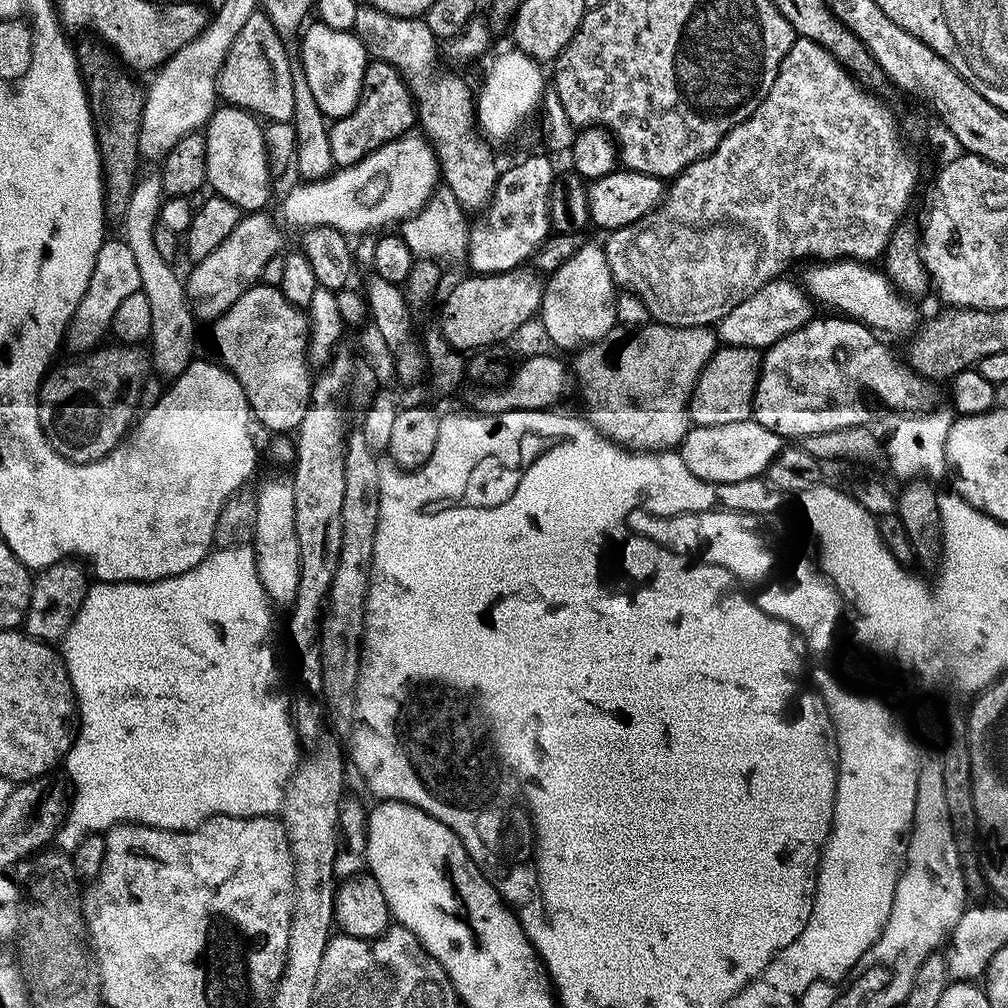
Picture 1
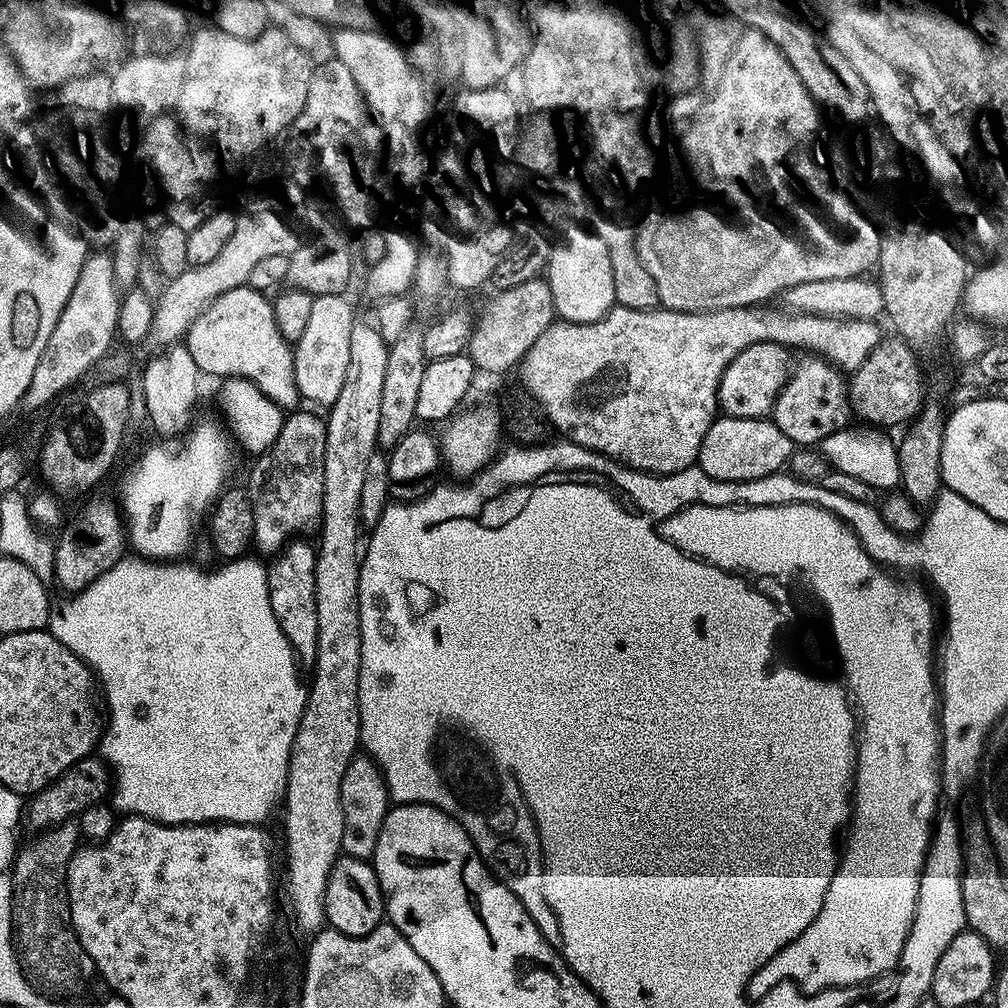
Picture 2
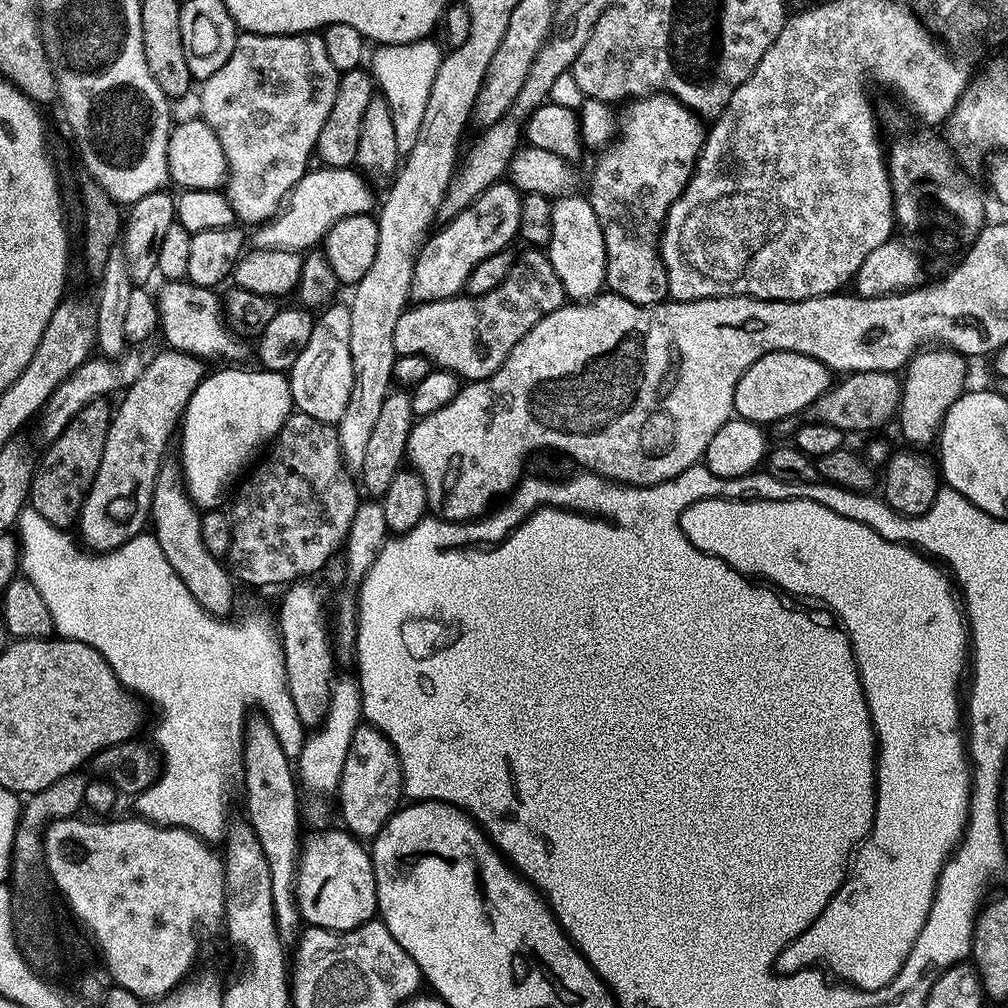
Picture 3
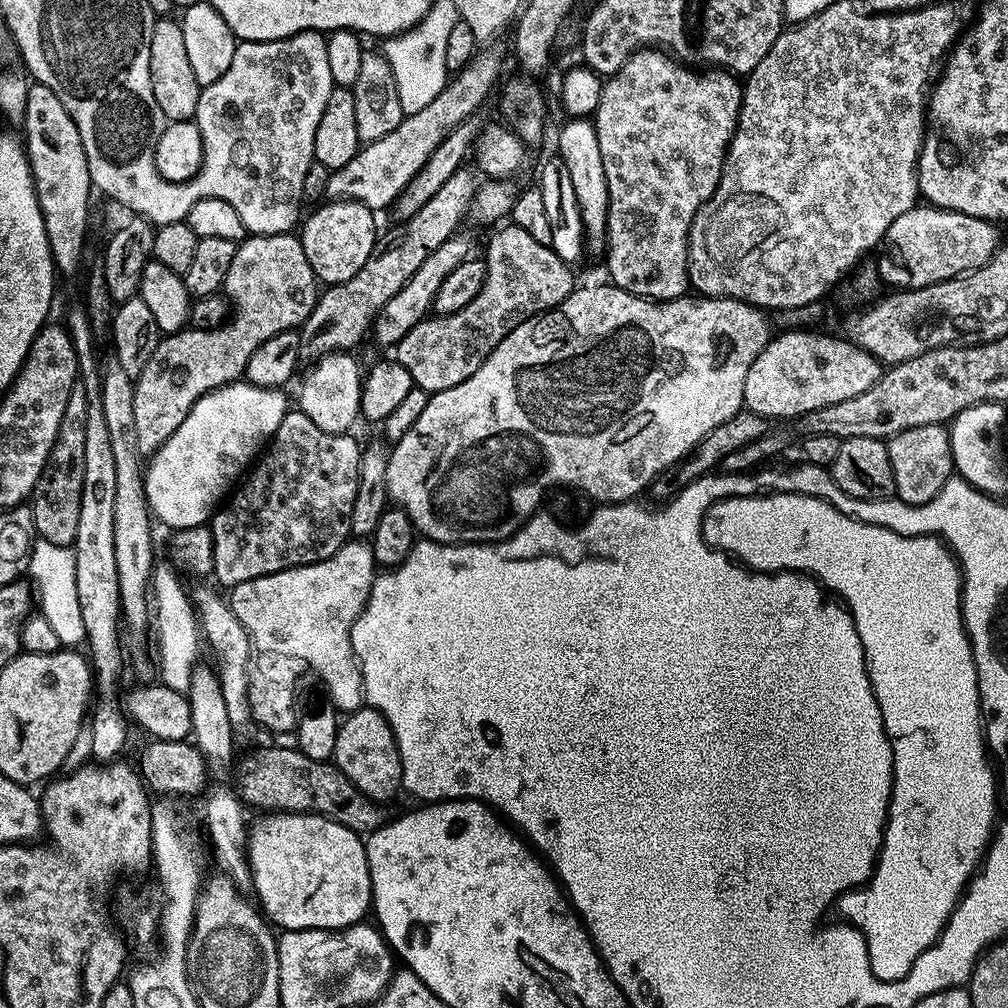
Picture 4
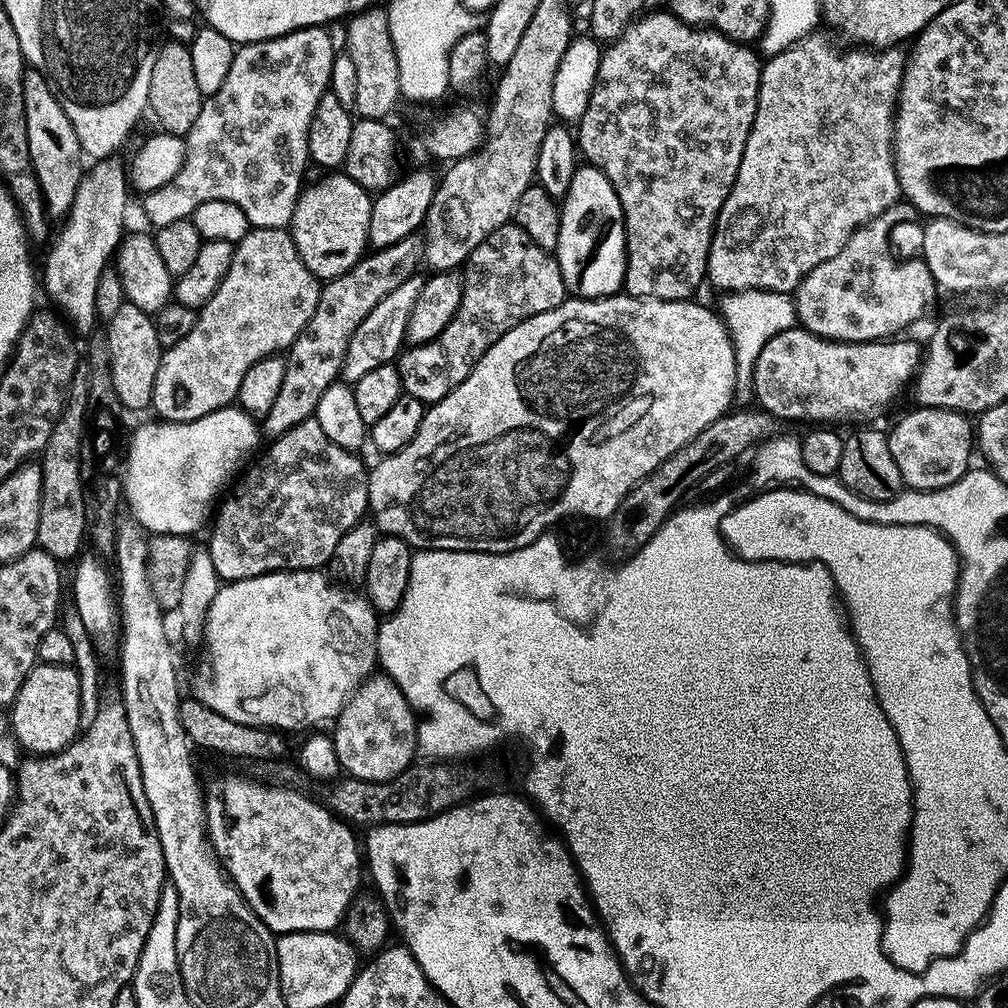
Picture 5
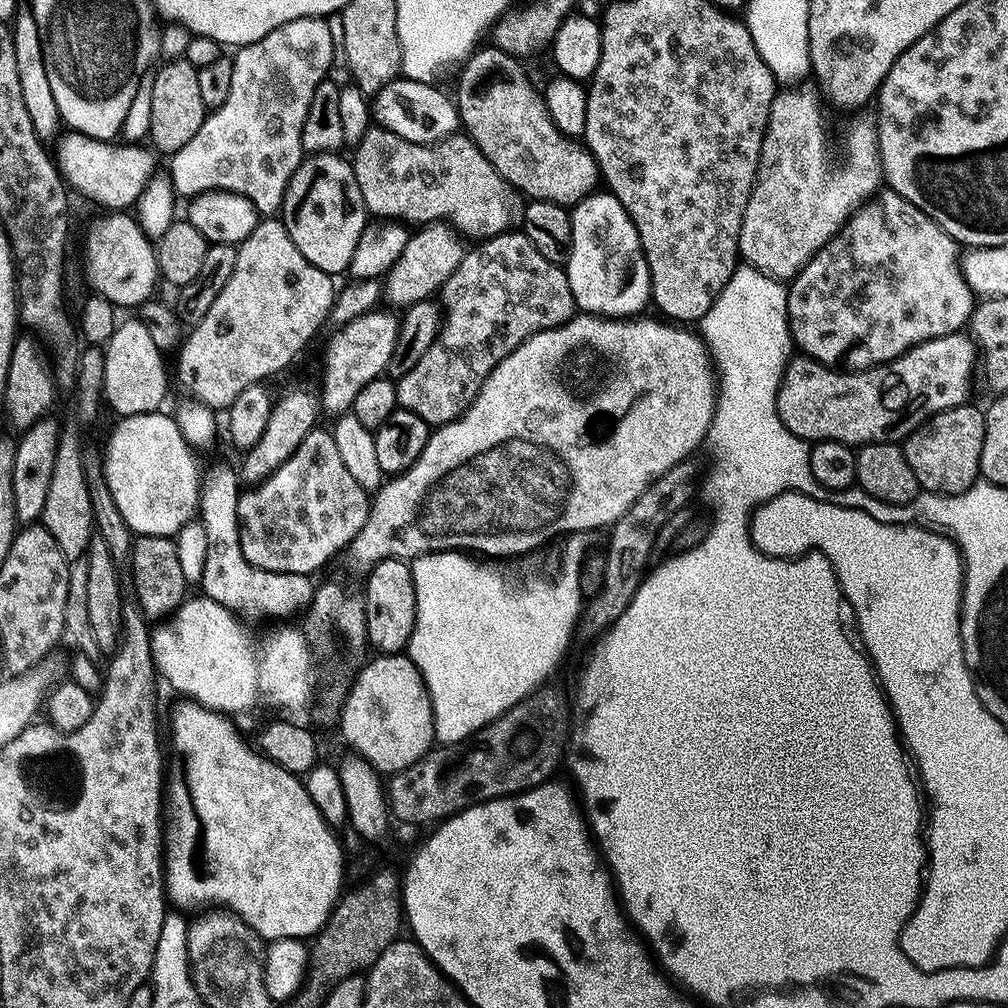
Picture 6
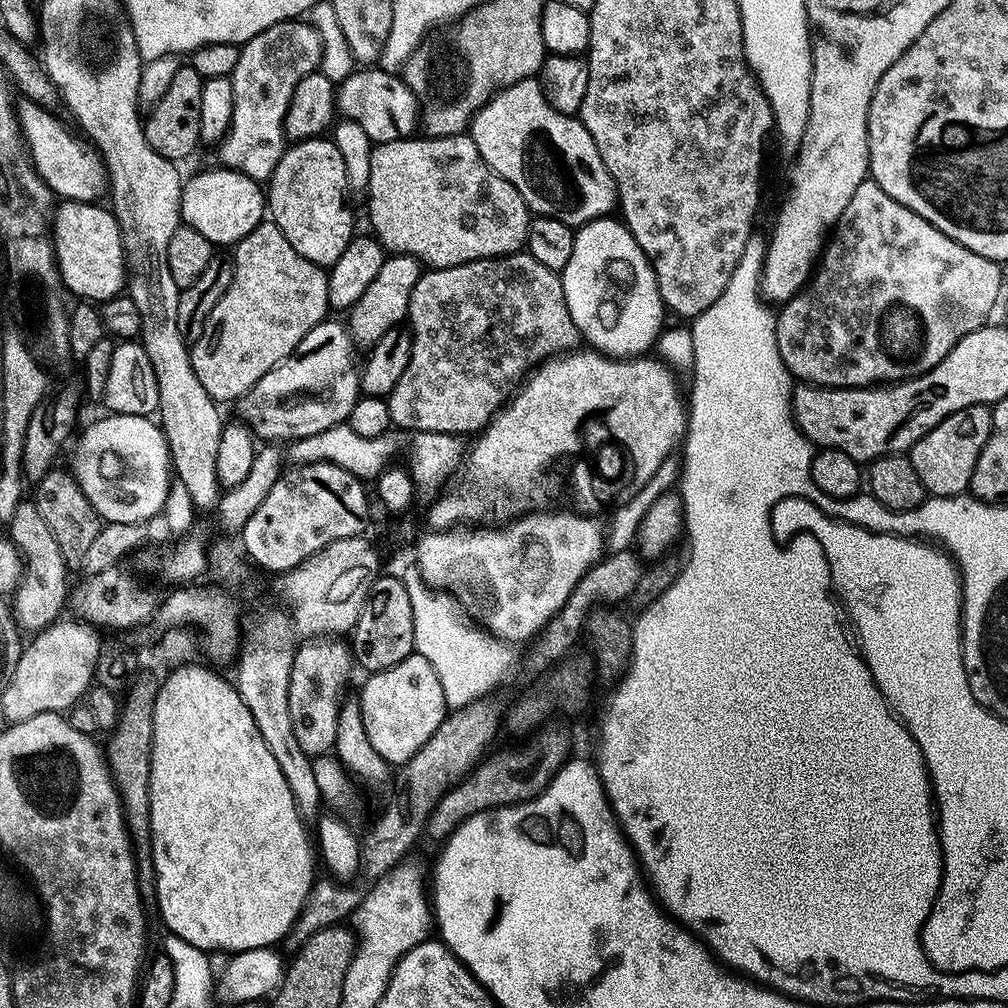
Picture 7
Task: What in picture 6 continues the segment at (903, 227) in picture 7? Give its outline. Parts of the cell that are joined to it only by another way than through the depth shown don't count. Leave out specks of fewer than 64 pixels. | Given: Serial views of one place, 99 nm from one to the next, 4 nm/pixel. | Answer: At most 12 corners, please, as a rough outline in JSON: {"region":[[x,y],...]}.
{"region":[[881,190],[787,290],[803,355],[848,370],[959,332],[956,241]]}

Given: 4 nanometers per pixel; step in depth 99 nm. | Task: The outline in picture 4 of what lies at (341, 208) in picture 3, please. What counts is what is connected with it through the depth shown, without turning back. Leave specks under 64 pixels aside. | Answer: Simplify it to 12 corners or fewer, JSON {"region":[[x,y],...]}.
{"region":[[483,49],[422,110],[365,143],[328,200],[391,209],[430,154],[488,100],[504,52]]}

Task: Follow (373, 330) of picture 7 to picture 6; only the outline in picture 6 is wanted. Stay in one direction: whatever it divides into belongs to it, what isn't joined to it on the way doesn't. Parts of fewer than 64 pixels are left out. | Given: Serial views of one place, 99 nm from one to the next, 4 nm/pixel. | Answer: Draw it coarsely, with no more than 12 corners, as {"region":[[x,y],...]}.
{"region":[[447,222],[417,227],[386,273],[393,309],[435,297],[466,251]]}

